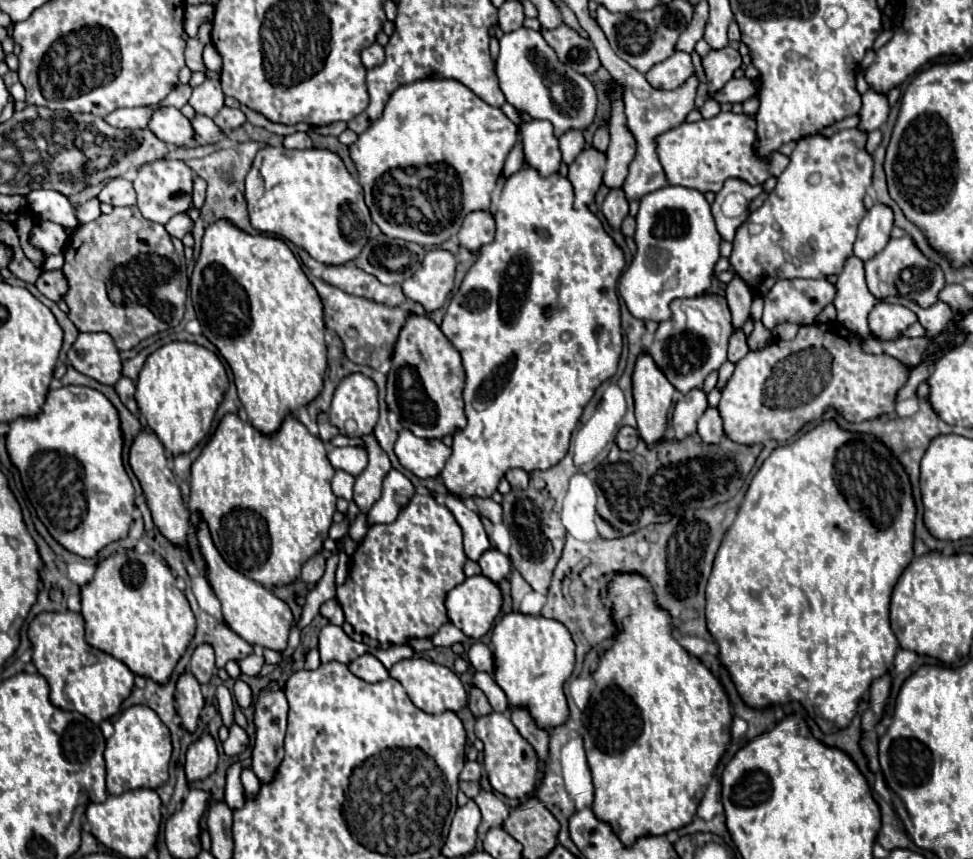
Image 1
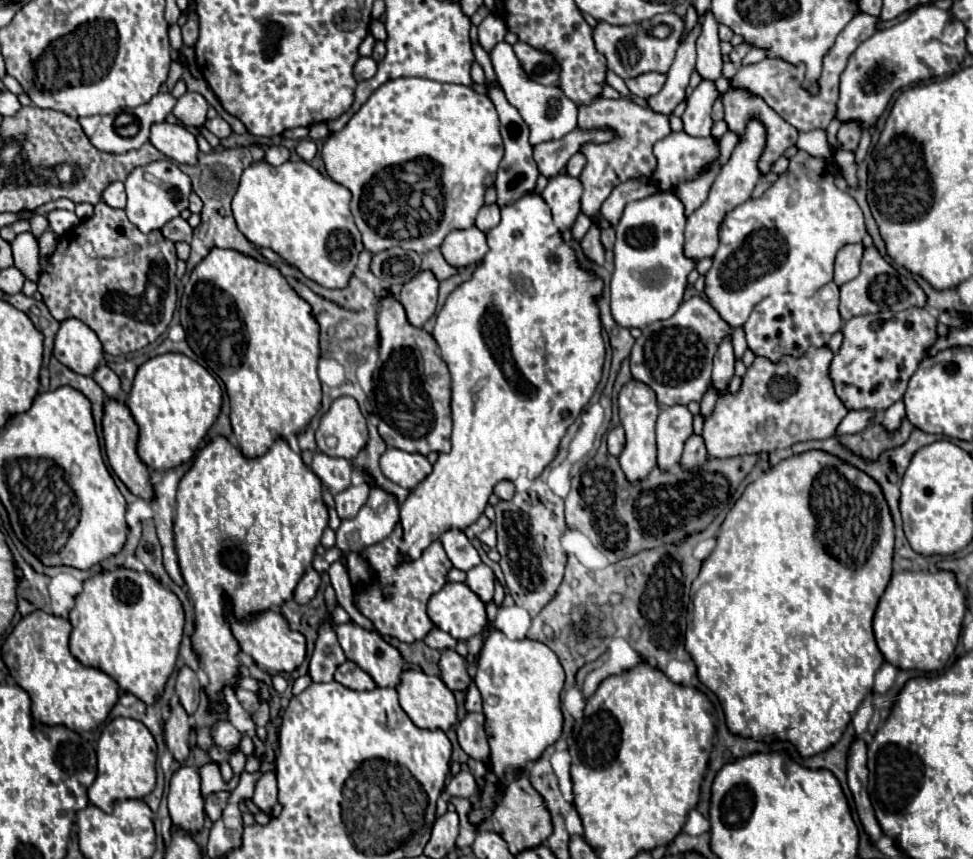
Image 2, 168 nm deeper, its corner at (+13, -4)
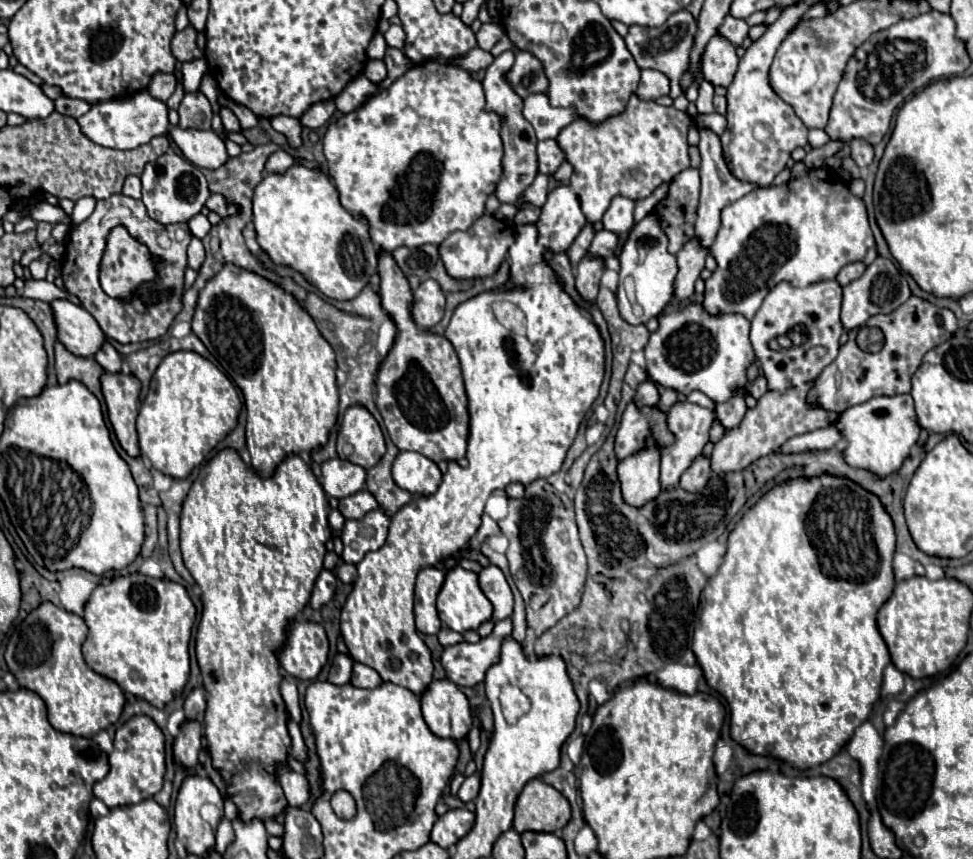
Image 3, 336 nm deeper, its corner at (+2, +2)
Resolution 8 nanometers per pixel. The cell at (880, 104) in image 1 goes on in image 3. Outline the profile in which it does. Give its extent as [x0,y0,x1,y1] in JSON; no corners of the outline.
[850,139,874,167]

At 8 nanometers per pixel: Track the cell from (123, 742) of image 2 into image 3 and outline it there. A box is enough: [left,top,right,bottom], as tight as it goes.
[94,715,164,807]

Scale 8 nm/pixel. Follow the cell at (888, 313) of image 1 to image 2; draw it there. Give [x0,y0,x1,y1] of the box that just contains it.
[829,307,937,411]

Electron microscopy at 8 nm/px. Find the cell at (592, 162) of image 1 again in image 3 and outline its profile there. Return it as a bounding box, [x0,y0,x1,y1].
[540,185,586,253]

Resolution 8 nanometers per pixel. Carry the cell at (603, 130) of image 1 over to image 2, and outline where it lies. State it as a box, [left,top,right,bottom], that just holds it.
[567,153,585,177]

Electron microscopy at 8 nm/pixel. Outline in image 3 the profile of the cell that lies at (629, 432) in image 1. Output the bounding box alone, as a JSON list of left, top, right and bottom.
[616,403,670,461]

